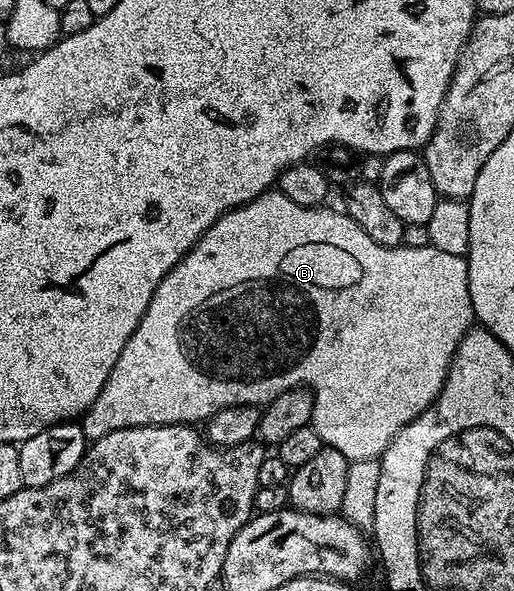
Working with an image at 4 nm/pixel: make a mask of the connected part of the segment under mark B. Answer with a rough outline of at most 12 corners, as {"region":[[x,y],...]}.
{"region":[[269,190],[158,282],[85,441],[312,389],[383,456],[468,261]]}

